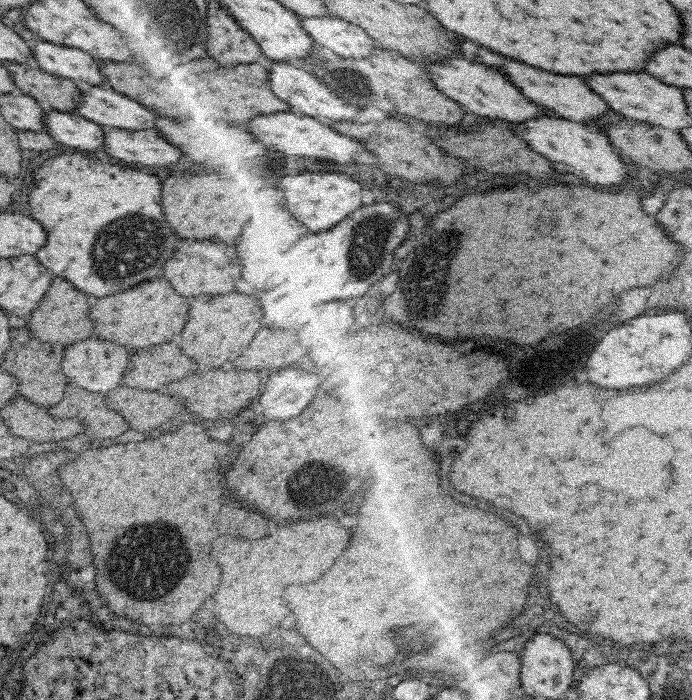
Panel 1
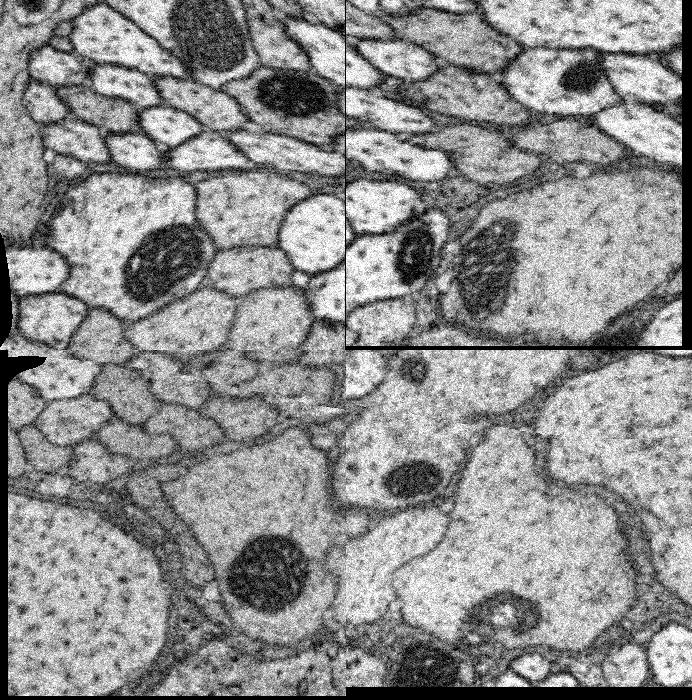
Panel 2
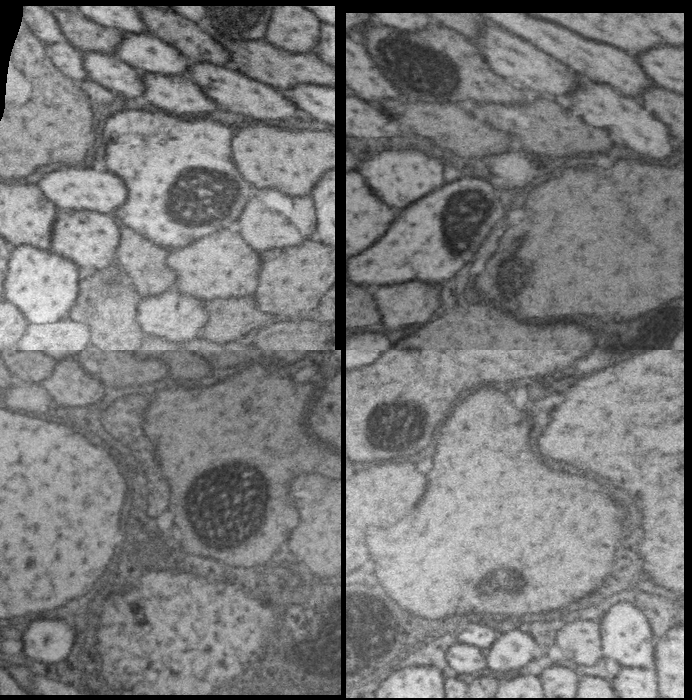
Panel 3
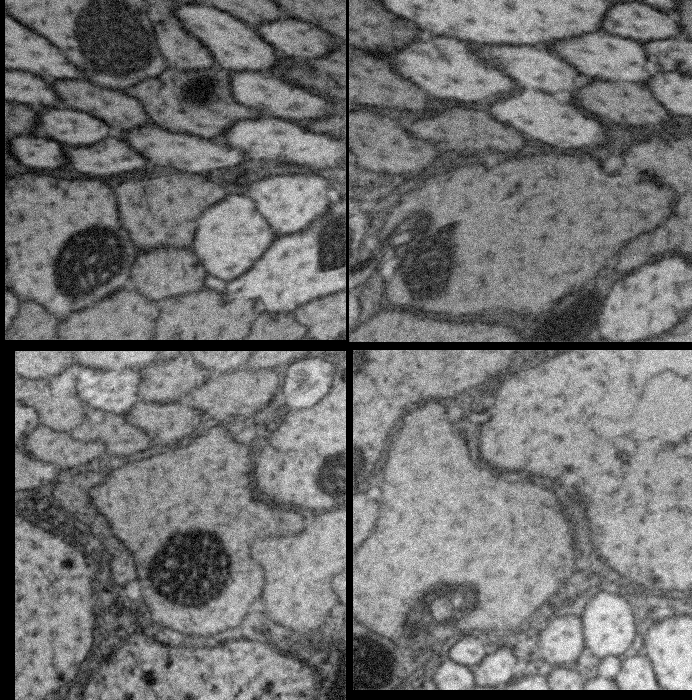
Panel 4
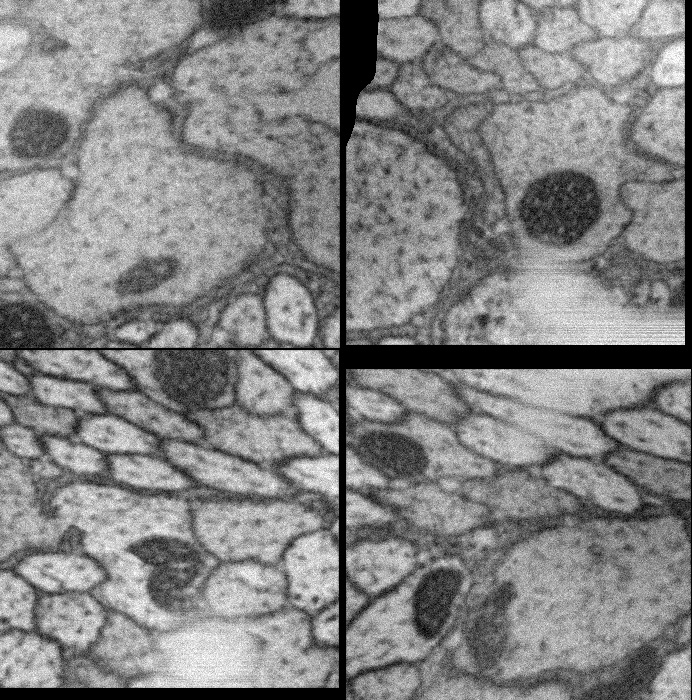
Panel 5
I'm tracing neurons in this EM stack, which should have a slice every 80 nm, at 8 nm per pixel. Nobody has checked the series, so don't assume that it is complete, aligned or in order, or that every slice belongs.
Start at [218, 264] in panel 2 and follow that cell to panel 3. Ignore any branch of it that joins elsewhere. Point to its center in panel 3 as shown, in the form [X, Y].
[271, 220]

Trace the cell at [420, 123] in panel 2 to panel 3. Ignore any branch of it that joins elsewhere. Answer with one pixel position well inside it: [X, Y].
[350, 59]

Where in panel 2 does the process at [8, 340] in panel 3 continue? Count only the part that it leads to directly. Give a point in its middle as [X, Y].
[18, 403]

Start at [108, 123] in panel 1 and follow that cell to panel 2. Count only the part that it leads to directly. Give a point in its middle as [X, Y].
[174, 128]

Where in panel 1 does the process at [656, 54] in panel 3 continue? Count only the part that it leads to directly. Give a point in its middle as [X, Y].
[641, 97]

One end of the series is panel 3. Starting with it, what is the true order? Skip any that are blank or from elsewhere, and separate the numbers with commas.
3, 5, 1, 4, 2

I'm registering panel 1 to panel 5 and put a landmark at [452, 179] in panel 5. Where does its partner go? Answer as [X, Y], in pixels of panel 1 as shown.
[39, 525]

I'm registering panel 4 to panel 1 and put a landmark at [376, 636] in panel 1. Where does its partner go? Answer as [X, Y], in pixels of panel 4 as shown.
[423, 598]

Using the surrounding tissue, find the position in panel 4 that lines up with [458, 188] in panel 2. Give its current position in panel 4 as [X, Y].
[368, 179]

